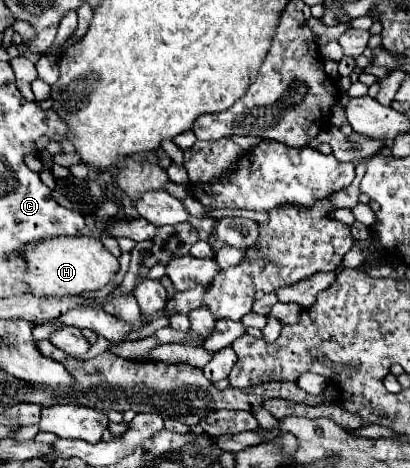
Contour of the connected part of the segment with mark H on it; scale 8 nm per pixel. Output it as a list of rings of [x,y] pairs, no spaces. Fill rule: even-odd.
[[[58,236],[54,240],[42,240],[32,248],[26,246],[24,256],[28,260],[26,280],[36,296],[94,292],[108,286],[118,274],[118,258],[94,236]]]

